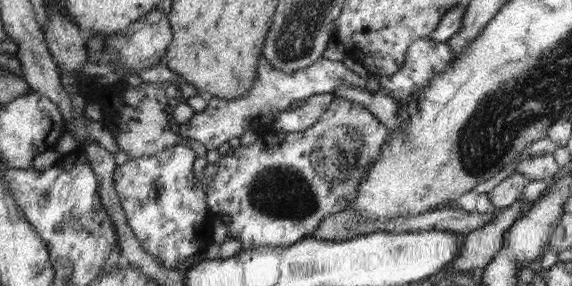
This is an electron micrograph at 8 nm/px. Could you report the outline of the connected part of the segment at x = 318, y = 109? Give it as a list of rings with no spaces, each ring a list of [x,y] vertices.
[[[334,94],[315,95],[305,99],[305,103],[296,109],[289,108],[280,112],[272,122],[276,131],[301,132],[311,128],[327,110]]]

